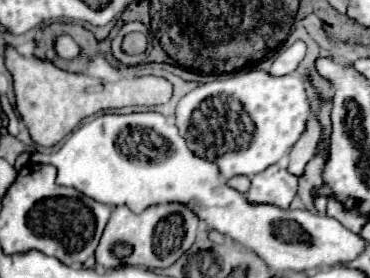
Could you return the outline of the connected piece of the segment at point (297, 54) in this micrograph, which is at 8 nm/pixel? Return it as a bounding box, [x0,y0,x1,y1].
[269,41,305,75]

